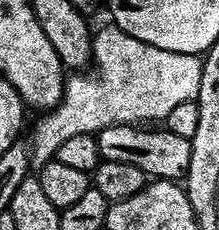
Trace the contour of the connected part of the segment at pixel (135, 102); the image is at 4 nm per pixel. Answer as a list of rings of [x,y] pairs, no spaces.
[[[113,23],[97,28],[93,36],[92,70],[67,78],[61,101],[43,114],[46,116],[28,138],[30,162],[35,168],[49,163],[60,144],[71,137],[94,135],[113,124],[164,121],[181,102],[197,100],[202,76],[199,56],[148,45]]]

